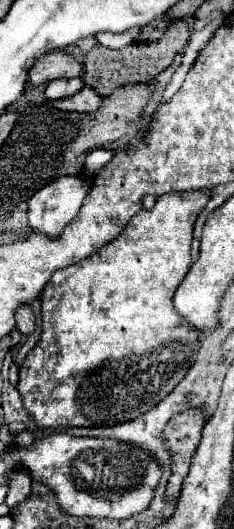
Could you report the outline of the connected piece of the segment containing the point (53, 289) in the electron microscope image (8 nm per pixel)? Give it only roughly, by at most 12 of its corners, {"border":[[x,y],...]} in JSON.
{"border":[[209,191],[57,271],[17,391],[39,429],[165,399],[199,335],[171,297]]}

